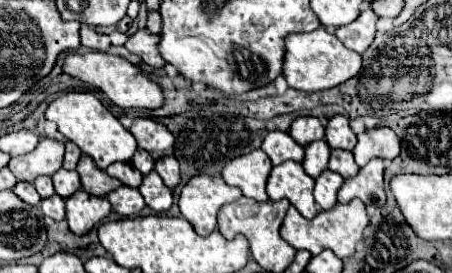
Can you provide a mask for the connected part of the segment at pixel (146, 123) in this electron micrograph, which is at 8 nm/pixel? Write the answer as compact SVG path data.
M135 119L131 129L133 137L137 139L137 145L145 151L151 153L153 159L161 159L161 157L167 157L171 155L173 151L173 135L167 131L165 125L153 121L153 119Z

